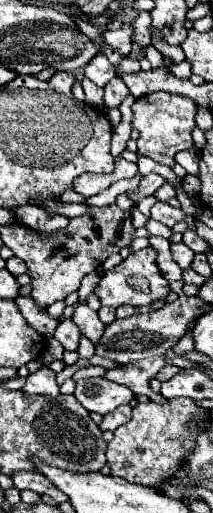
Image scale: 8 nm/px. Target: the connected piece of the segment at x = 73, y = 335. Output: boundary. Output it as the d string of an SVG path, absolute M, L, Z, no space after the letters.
M61 318L61 320L59 320L59 326L55 328L55 334L53 334L53 338L59 340L65 350L77 350L77 346L79 346L79 336L81 336L81 332L79 332L79 328L71 322L71 318Z

